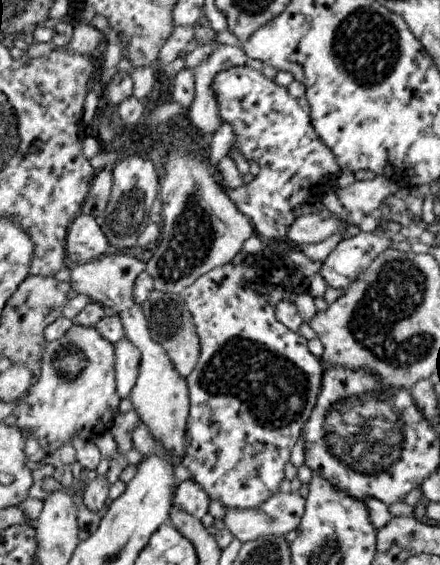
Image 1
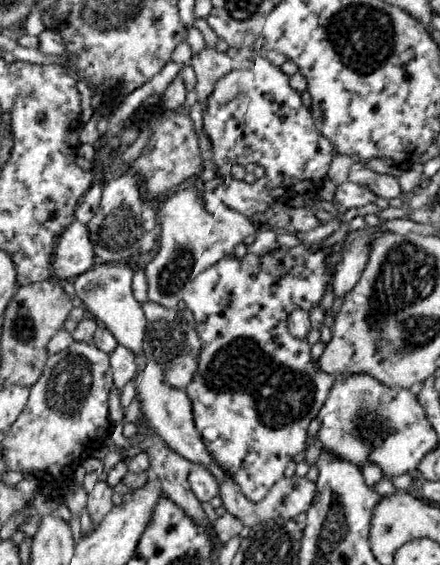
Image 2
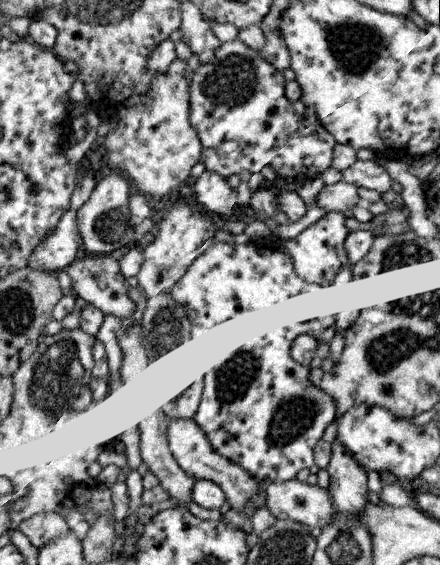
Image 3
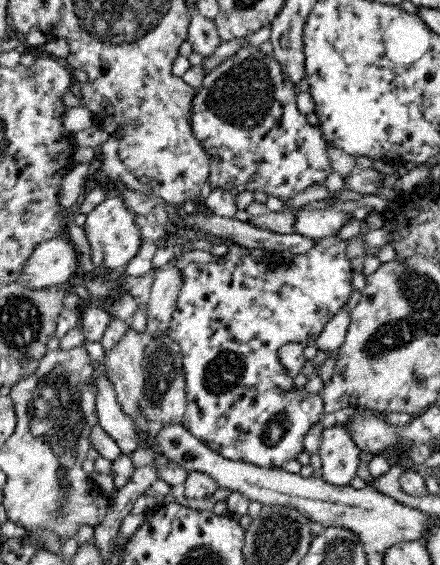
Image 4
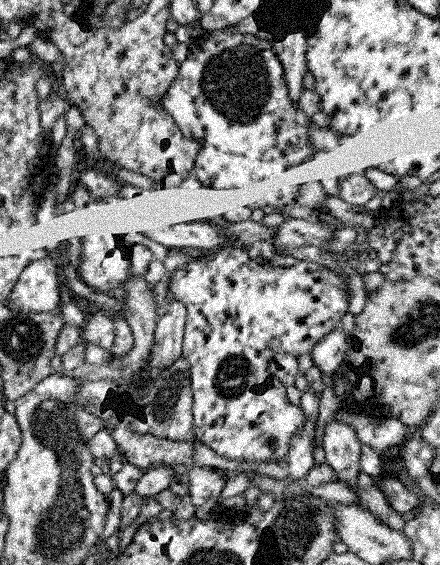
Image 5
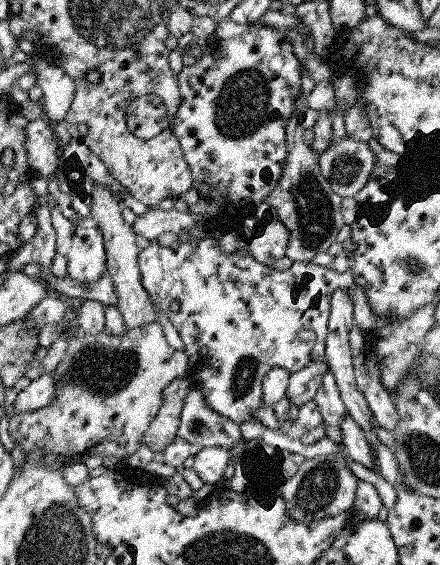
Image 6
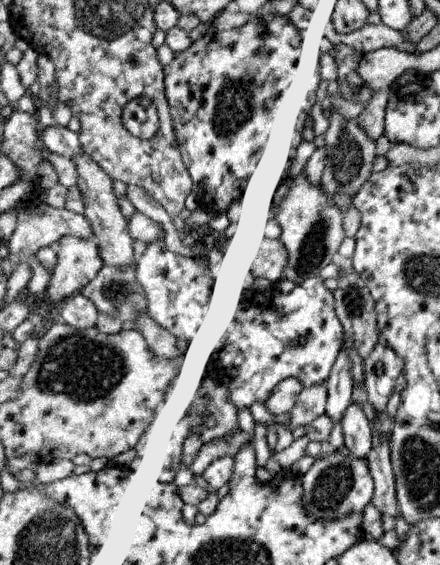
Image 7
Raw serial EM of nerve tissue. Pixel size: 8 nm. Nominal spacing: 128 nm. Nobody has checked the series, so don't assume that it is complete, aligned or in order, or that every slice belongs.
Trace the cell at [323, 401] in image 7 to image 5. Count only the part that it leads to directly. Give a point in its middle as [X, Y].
[331, 355]

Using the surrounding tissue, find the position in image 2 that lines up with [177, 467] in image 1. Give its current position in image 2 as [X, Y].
[180, 458]

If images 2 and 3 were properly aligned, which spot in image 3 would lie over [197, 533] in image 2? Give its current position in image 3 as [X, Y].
[205, 549]

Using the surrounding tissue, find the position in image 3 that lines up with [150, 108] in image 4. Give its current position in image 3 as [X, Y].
[137, 96]

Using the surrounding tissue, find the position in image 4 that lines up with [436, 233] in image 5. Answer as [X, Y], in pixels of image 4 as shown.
[436, 219]

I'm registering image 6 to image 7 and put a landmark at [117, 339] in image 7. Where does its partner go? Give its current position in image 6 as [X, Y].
[123, 339]

